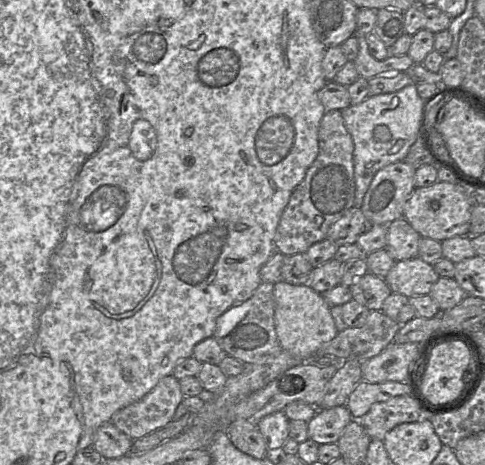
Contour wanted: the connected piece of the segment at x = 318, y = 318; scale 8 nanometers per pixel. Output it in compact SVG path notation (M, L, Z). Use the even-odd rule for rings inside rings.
M285 281L274 284L275 330L281 349L296 359L314 359L316 351L335 338L338 330L331 314L331 306L324 296L309 284L293 285Z

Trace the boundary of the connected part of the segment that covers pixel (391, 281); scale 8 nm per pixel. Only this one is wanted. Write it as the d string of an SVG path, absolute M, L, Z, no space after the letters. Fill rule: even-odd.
M415 257L395 261L384 279L392 293L411 298L429 295L439 278L433 265Z

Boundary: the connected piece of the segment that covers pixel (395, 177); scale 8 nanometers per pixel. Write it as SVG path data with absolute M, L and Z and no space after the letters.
M401 161L387 165L375 174L361 206L368 225L387 226L397 219L403 218L405 203L415 190L415 170L405 161Z

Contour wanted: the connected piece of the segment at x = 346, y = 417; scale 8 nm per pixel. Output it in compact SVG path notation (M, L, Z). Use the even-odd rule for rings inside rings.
M346 405L317 409L313 418L307 423L308 438L318 445L337 444L351 421L352 416Z

